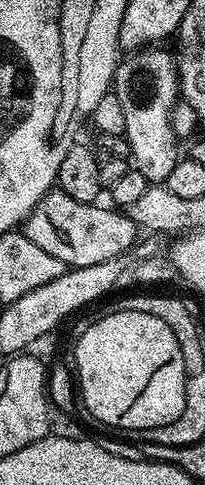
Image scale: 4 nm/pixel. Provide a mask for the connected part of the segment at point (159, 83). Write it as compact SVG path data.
M149 45L125 54L116 64L114 80L114 93L118 101L122 101L122 113L126 117L123 134L130 141L131 162L134 169L152 185L163 184L164 179L170 177L178 158L176 131L172 128L172 106L176 99L178 103L180 78L176 75L173 52L162 48Z

